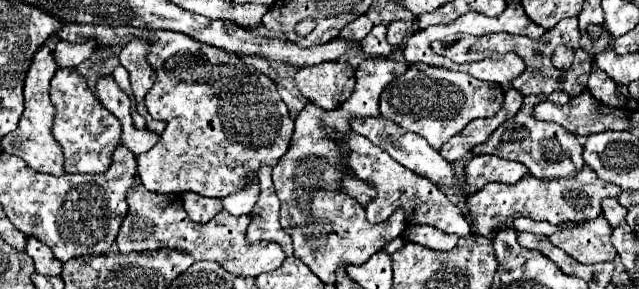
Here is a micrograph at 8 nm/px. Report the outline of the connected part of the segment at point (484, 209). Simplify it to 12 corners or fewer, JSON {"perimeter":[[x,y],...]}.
{"perimeter":[[584,166],[574,178],[492,182],[468,196],[472,234],[518,216],[588,222],[620,188]]}

